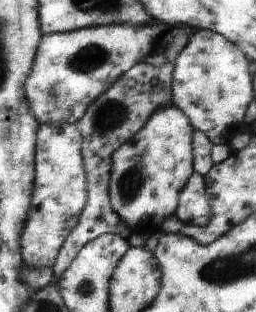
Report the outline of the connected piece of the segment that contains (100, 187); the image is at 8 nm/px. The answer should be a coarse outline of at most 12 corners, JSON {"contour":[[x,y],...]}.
{"contour":[[139,63],[74,124],[87,201],[52,267],[83,246],[132,231],[109,204],[111,158],[159,107],[174,64]]}

